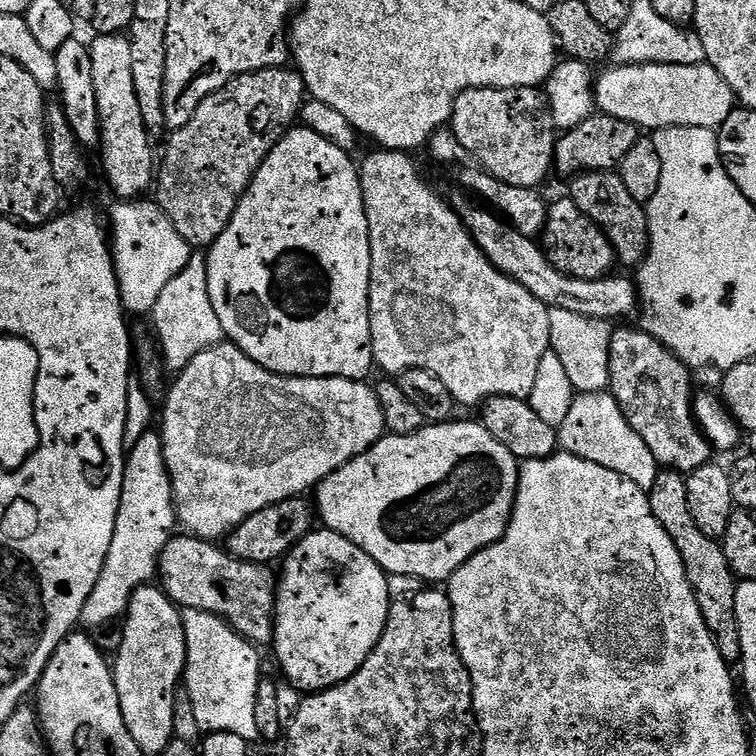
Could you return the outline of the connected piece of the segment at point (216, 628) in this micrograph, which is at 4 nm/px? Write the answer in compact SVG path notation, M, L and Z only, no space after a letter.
M183 609L180 613L186 630L188 666L184 670L183 687L194 702L201 733L238 734L249 742L259 737L254 702L262 679L261 649L238 633L222 618L202 610Z

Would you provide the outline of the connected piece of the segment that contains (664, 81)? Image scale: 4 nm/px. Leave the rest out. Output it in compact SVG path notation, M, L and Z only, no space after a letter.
M705 62L694 66L673 64L621 64L612 66L604 77L594 84L596 104L605 116L622 118L622 122L635 124L641 130L666 128L711 128L719 130L738 106L737 96Z

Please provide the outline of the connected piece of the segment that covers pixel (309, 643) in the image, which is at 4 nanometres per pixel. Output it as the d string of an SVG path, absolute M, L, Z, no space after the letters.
M314 530L309 536L302 538L302 542L296 544L288 553L282 567L284 567L284 573L282 571L279 573L276 590L276 639L274 641L276 660L280 663L281 670L284 671L283 679L300 689L301 693L325 692L328 688L333 688L349 680L378 646L378 642L386 630L388 614L392 611L394 593L390 587L390 577L383 568L378 566L378 562L374 562L374 558L370 558L370 554L366 554L366 550L354 546L354 542L350 542L350 538L327 530Z

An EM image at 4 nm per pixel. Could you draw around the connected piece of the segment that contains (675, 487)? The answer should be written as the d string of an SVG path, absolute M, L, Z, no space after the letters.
M661 471L648 492L648 501L654 518L658 518L666 534L670 534L682 558L692 593L696 595L698 610L702 610L702 618L718 646L718 654L722 654L728 665L735 665L740 659L742 650L742 638L738 638L738 618L734 606L738 578L732 572L730 562L726 562L723 543L714 538L706 538L706 534L698 530L694 517L690 514L690 497L686 495L686 479L681 473Z

